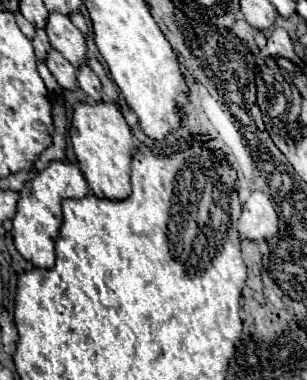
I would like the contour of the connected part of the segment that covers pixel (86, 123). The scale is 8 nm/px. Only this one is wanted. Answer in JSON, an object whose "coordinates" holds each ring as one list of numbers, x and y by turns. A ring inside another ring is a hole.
{"coordinates":[[77,103,71,121,71,141,79,161,79,169,85,175,87,185,99,199,121,201,131,195,131,159,133,159,133,135,119,107,113,103]]}

